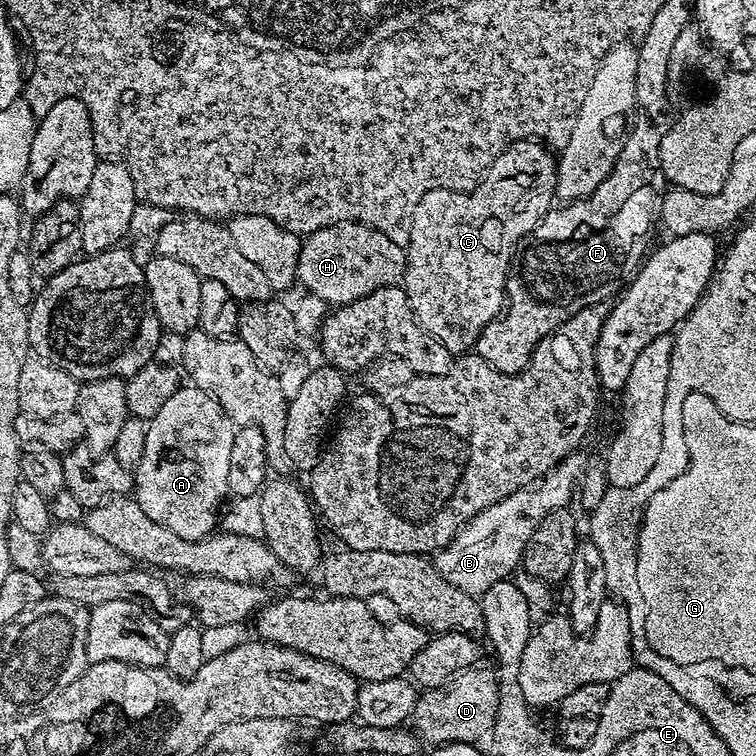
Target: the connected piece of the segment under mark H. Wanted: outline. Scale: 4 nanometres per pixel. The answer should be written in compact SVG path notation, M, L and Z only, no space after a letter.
M356 221L332 224L309 233L301 243L297 281L311 295L332 306L350 304L386 285L400 284L407 268L407 251L380 231Z

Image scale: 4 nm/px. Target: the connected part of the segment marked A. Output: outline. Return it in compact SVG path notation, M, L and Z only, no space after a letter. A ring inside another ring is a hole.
M181 386L162 405L162 410L158 410L158 414L147 421L146 427L148 433L144 439L142 458L134 469L134 499L142 506L142 510L146 510L146 514L150 514L150 518L154 518L154 522L166 526L166 530L174 530L178 538L200 540L217 527L220 503L228 496L226 477L230 470L234 425L222 406L218 406L218 402L202 389Z

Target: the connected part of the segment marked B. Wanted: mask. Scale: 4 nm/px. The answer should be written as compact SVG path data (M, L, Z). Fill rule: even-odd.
M569 454L553 466L535 486L520 488L494 502L492 506L483 508L477 516L470 518L458 529L455 538L447 546L435 553L434 563L442 578L458 586L458 590L477 598L499 580L509 579L521 567L524 547L530 534L534 534L538 522L542 522L542 518L550 514L550 510L568 508L571 505L578 481L585 471L586 463L584 464L580 454Z

